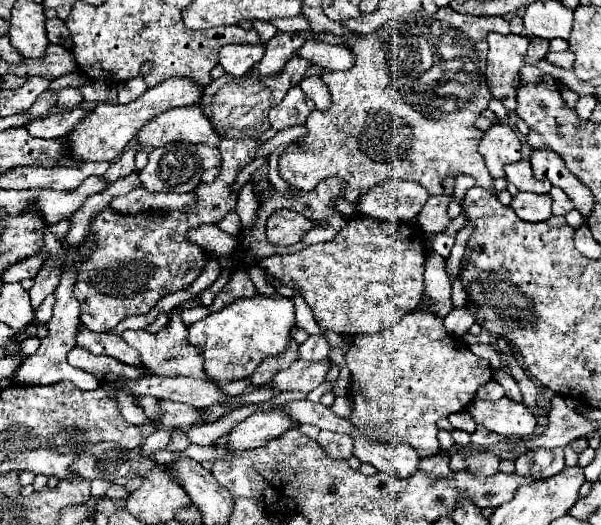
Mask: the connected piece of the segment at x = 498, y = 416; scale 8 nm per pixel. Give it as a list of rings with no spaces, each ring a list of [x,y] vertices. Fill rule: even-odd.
[[[501,398],[497,402],[473,400],[467,410],[473,414],[477,424],[505,436],[507,444],[533,436],[537,426],[527,406],[521,402],[513,402],[509,398]]]

